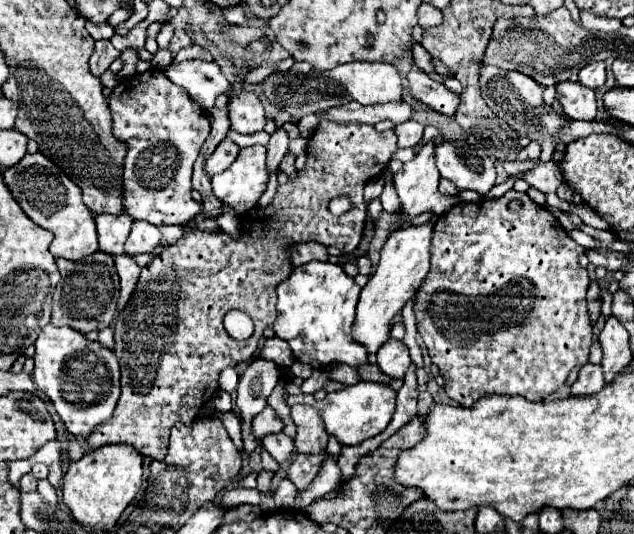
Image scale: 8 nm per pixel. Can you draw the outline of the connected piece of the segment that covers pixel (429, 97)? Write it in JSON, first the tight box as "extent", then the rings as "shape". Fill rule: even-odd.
{"extent":[409,65,461,115],"shape":[[[415,65],[409,73],[409,91],[415,99],[421,99],[429,107],[433,107],[435,111],[441,111],[445,115],[455,115],[459,105],[461,105],[457,93],[449,91],[443,83],[437,83],[437,81],[429,79]]]}

